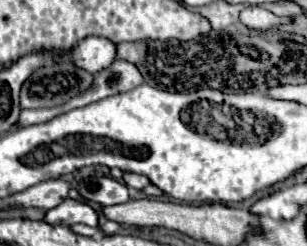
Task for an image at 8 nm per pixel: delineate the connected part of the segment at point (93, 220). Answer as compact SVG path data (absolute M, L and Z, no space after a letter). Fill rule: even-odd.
M65 199L61 205L49 209L43 217L51 225L73 225L73 223L85 223L89 227L97 227L97 213L79 201Z

